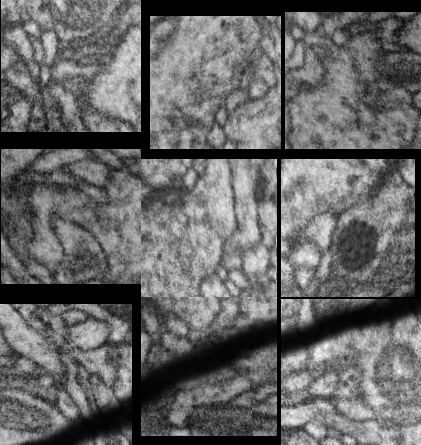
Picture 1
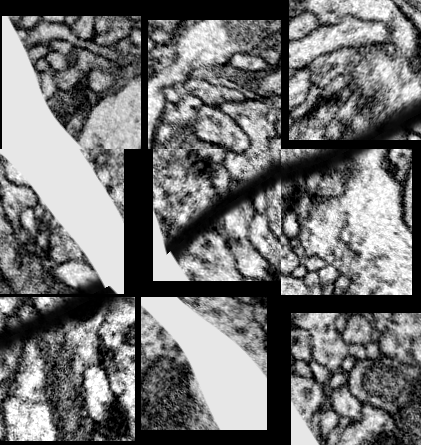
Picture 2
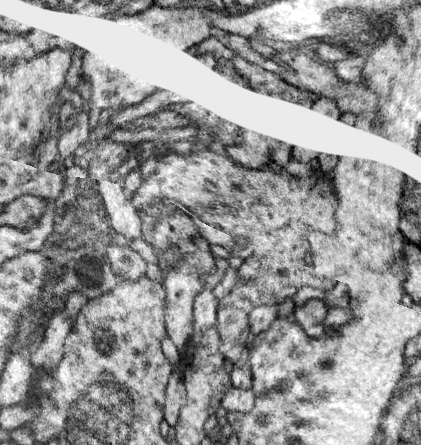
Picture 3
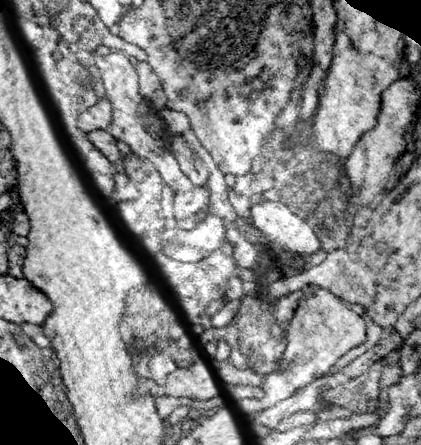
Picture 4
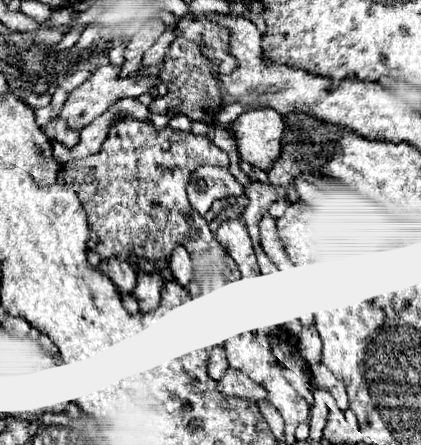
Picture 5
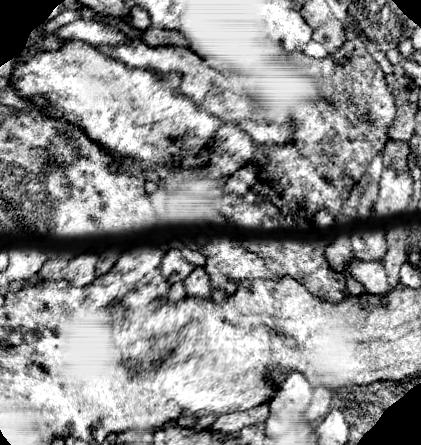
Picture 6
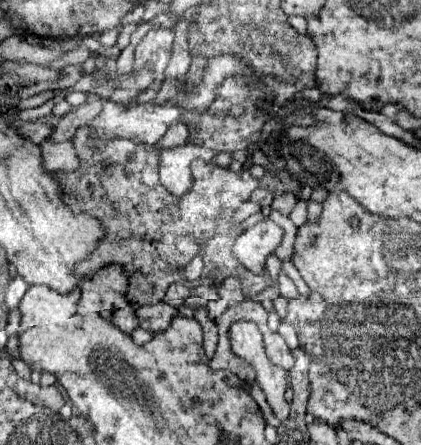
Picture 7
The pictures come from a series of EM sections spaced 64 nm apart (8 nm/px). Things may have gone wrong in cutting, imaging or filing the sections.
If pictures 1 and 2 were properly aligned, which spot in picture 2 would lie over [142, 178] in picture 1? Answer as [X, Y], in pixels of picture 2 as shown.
[315, 188]

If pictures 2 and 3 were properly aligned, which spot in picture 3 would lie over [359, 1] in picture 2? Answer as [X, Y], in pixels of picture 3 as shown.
[404, 98]

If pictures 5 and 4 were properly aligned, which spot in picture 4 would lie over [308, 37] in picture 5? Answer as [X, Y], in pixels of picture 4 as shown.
[386, 270]

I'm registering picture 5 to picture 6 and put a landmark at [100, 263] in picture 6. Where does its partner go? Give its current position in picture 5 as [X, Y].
[224, 369]

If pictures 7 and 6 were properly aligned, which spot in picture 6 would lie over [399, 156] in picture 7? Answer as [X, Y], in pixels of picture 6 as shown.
[134, 82]

